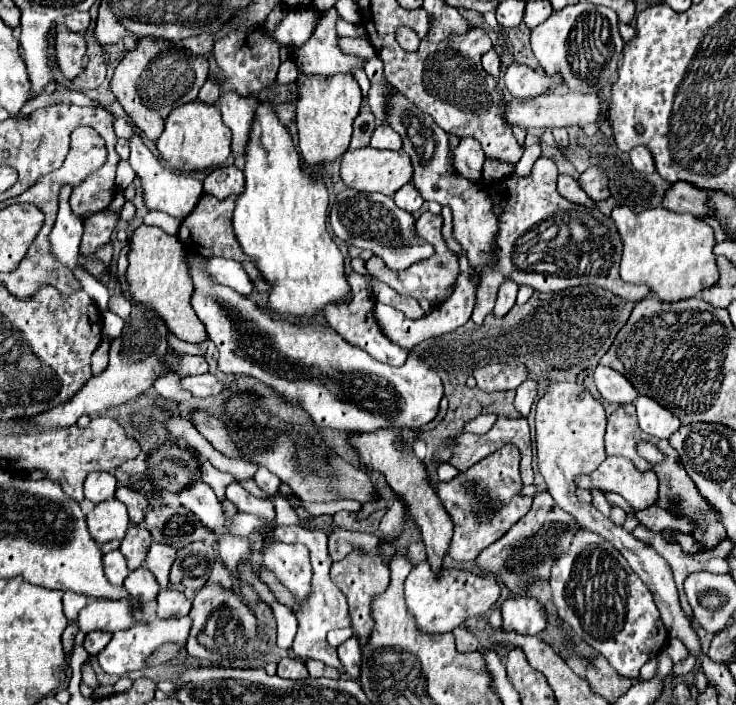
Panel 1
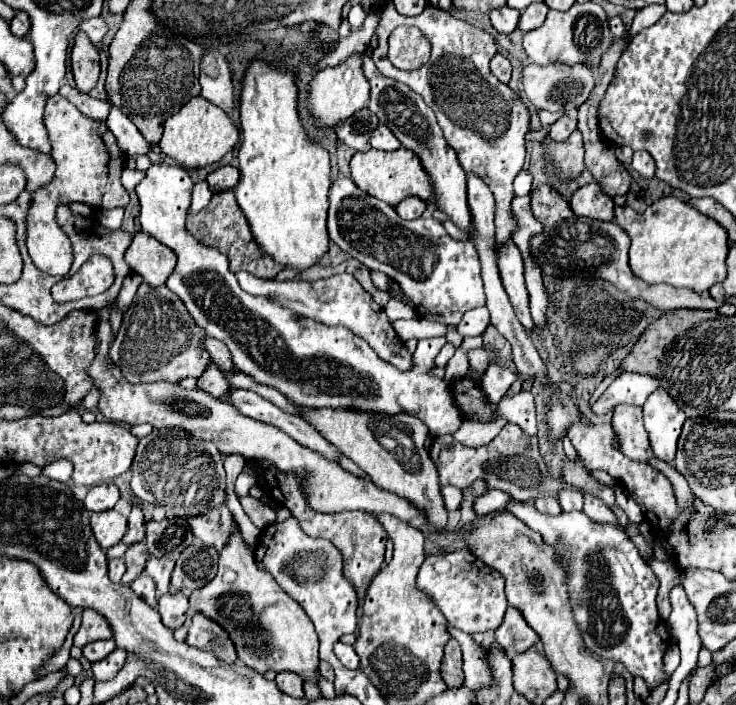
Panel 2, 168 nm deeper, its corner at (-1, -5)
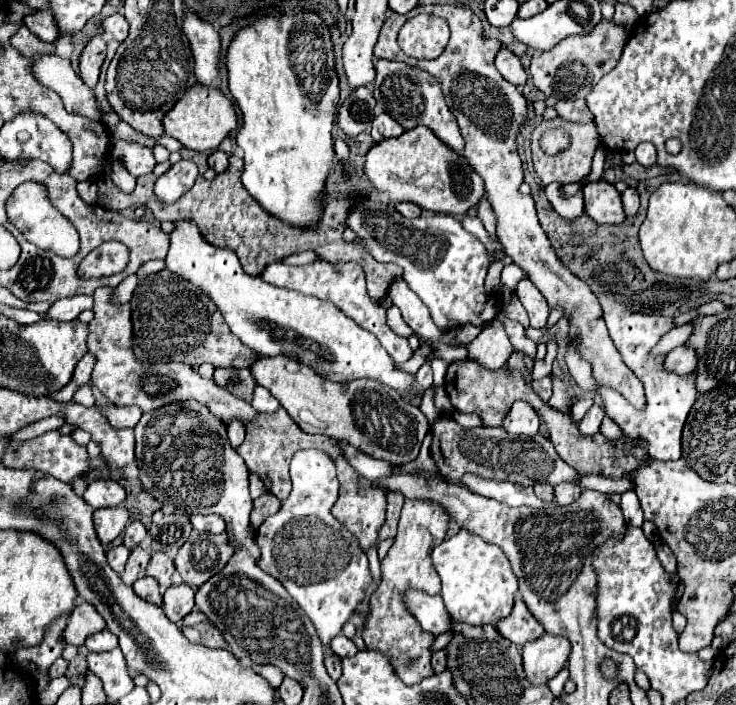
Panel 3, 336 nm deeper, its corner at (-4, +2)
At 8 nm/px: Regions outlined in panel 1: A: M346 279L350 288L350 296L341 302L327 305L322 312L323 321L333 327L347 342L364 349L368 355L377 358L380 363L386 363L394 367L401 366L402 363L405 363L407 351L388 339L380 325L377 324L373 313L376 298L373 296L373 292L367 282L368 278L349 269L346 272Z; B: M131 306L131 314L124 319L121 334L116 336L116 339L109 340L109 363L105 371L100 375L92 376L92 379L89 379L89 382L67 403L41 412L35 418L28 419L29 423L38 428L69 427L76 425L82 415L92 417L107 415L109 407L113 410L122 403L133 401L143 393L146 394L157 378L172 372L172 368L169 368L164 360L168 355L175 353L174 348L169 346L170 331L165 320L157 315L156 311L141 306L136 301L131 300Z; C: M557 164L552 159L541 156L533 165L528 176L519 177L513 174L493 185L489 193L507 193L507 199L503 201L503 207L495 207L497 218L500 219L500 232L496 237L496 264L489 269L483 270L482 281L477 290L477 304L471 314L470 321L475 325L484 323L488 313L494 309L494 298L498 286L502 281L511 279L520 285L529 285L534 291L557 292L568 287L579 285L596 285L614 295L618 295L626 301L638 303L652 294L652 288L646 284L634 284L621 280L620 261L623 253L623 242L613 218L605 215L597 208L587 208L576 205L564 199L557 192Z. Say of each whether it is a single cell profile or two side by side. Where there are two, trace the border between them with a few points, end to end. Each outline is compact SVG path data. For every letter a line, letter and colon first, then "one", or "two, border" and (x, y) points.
A: one
B: one
C: one

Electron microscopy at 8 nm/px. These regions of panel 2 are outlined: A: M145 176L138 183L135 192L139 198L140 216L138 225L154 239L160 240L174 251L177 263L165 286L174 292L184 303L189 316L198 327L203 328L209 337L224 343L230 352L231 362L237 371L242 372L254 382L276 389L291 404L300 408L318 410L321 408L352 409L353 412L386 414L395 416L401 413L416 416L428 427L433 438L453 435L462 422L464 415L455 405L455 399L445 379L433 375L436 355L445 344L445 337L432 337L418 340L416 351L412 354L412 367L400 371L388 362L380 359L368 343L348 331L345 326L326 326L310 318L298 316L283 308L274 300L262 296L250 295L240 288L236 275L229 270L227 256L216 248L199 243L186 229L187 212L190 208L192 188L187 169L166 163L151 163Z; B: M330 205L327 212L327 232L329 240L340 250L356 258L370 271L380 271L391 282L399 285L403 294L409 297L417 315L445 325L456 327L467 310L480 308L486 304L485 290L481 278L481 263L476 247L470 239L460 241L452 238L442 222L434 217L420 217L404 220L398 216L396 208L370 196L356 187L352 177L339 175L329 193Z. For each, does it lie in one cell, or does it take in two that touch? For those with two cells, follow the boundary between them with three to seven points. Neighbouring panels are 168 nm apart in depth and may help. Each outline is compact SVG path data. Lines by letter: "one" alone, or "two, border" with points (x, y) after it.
A: one
B: one

